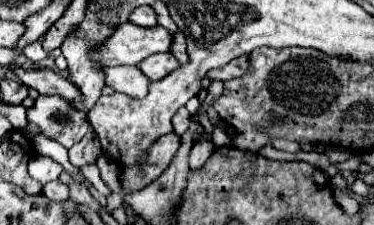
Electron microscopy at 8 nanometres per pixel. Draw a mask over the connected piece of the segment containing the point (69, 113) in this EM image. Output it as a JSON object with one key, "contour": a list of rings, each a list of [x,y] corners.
{"contour":[[[40,95],[34,107],[26,111],[26,115],[28,115],[28,121],[36,123],[46,137],[58,141],[66,149],[78,143],[88,131],[86,113],[76,111],[62,97]]]}

